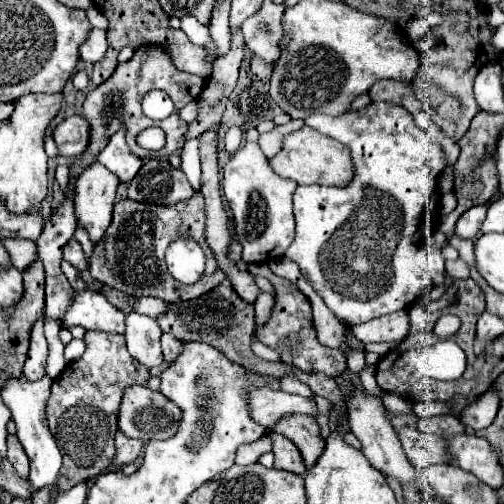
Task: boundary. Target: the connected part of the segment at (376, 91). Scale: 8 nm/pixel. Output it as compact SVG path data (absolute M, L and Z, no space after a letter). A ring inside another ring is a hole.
M380 80L370 88L370 98L374 102L392 102L408 110L412 116L422 110L422 104L418 102L412 84L400 84L396 80Z

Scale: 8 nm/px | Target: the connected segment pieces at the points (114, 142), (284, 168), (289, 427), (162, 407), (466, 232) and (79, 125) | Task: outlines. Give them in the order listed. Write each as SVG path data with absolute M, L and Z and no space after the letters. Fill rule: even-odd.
M124 126L110 138L106 148L98 154L98 160L110 172L116 172L116 176L120 176L120 182L130 182L142 168L142 158L136 156L126 144L126 128Z
M304 126L302 130L286 136L284 148L270 160L272 170L278 176L296 180L298 184L324 184L324 186L348 186L354 178L354 166L348 146Z
M290 414L280 418L274 426L274 432L284 434L292 442L298 444L300 454L306 462L306 468L312 468L316 460L320 458L320 452L324 450L324 440L320 438L320 428L314 418L302 416L302 414Z
M126 388L124 392L124 400L120 406L120 416L118 416L118 428L132 438L140 438L144 442L148 440L168 440L178 432L180 426L180 408L174 404L172 400L168 400L164 394L160 392L152 392L150 388ZM172 418L174 418L174 430L172 430Z
M482 204L482 206L474 206L470 210L466 210L460 220L456 222L456 230L454 230L454 236L458 238L468 238L468 240L476 240L476 236L480 234L480 226L486 218L486 210L488 210L488 204Z
M84 116L66 118L54 130L54 140L60 148L60 154L66 156L66 158L82 154L88 148L88 142L90 142L90 124L88 124L88 120L84 120Z

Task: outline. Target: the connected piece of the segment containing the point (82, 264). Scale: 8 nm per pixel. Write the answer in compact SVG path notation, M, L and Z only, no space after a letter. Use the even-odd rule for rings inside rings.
M74 238L64 246L64 260L68 260L76 270L86 270L88 268L88 260L86 260L86 256L84 256L84 252L82 252L82 246L80 246L80 242L76 242Z

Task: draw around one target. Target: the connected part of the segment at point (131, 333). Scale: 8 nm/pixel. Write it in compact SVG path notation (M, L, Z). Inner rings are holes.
M132 312L132 316L126 316L124 336L128 342L128 352L134 360L144 364L146 368L156 368L164 364L160 348L162 330L154 318Z

